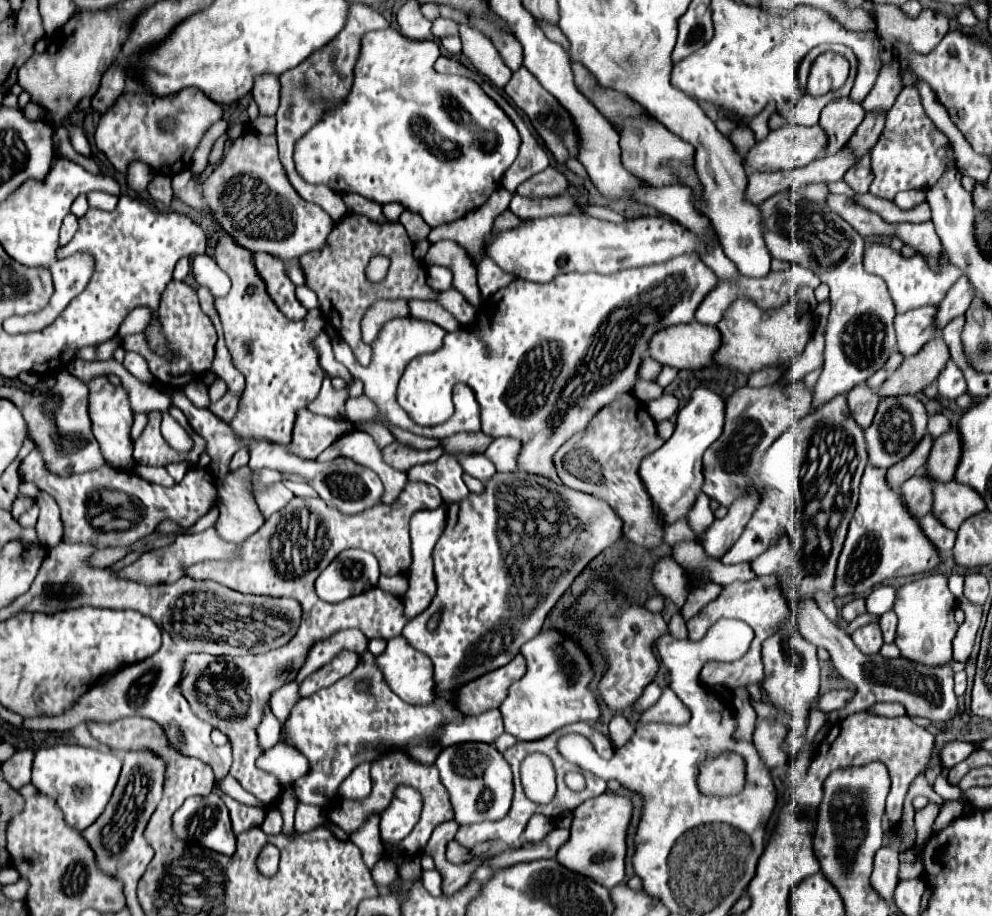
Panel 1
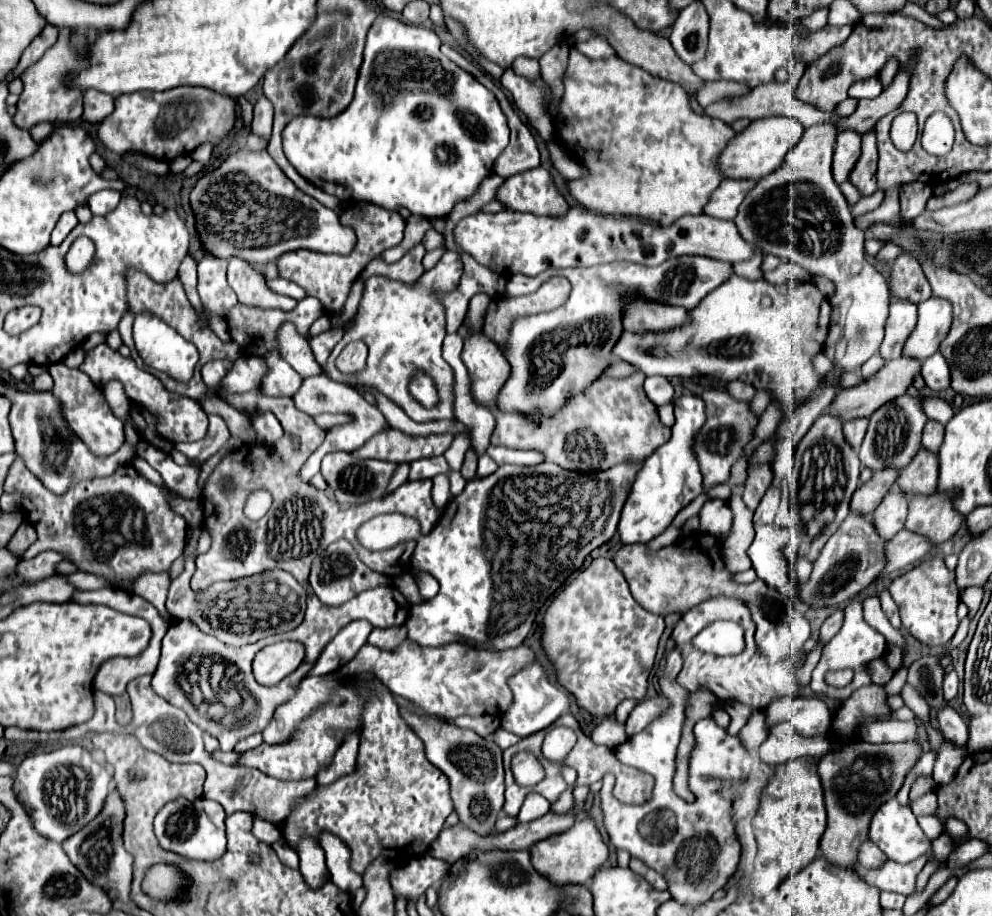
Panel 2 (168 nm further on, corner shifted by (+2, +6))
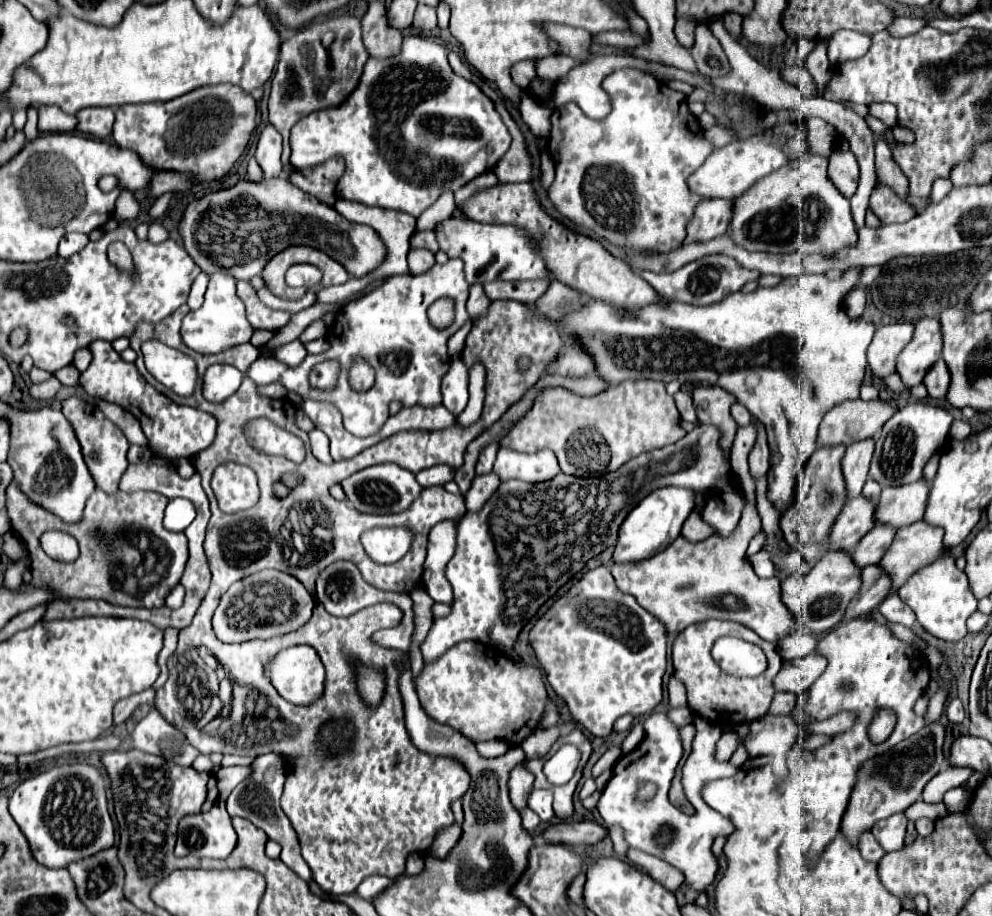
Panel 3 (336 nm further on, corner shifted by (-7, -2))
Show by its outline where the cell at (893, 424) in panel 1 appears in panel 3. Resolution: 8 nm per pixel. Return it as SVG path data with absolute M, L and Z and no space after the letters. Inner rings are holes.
M910 403L900 407L882 427L868 475L874 481L878 481L882 487L894 487L894 485L906 485L918 481L922 477L928 459L936 451L942 451L946 447L952 419L954 417L946 409L928 403Z

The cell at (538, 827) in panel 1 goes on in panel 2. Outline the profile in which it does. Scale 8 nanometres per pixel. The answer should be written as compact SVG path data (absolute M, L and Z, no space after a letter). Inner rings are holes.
M529 793L529 795L525 797L525 801L523 801L523 807L521 807L519 815L517 815L517 821L519 821L519 823L529 823L529 821L533 821L533 819L543 817L549 809L551 809L549 801L545 801L545 799L543 799L541 795L537 795L537 793Z

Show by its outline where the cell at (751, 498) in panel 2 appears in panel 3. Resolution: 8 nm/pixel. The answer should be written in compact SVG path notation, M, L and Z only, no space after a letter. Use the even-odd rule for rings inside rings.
M758 423L758 441L750 451L750 475L754 479L760 479L760 477L766 477L768 469L770 469L770 447L766 441L766 431Z

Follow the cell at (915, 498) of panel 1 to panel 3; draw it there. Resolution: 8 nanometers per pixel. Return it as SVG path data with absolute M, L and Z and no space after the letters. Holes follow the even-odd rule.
M876 525L870 533L864 535L864 539L852 549L852 557L856 565L872 565L878 563L890 543L896 537L896 529L890 529L890 525Z

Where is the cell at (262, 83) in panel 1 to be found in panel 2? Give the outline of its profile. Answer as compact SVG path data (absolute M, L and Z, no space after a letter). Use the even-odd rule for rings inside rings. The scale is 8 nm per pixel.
M265 95L259 97L253 109L253 121L251 121L251 133L269 141L273 127L273 105L269 105L269 99Z

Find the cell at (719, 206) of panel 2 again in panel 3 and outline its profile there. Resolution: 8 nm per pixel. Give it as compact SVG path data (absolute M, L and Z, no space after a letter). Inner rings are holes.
M704 199L694 211L694 219L688 225L688 237L684 239L684 243L708 241L710 237L724 235L730 227L732 211L732 199Z

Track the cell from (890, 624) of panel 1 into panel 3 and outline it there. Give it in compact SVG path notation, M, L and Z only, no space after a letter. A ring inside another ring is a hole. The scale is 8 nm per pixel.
M890 593L890 597L886 597L886 599L880 603L878 611L880 611L888 621L902 623L902 625L906 625L906 627L912 627L912 623L916 621L912 609L906 607L906 603L902 603L896 593Z

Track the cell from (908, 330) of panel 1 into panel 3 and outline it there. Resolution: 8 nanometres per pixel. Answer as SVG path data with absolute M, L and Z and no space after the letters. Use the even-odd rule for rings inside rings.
M906 323L882 325L868 347L870 369L882 379L888 375L894 375L896 357L910 343L912 335L914 335L914 325L906 325Z

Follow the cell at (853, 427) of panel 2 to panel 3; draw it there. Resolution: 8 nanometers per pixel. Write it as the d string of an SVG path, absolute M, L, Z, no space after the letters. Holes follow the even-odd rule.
M874 439L856 441L846 447L846 455L842 459L842 471L846 479L848 499L854 499L862 493L872 453L874 453Z

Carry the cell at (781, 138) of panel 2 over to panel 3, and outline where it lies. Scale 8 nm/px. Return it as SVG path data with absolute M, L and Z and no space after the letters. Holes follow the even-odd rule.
M752 135L742 141L740 139L732 141L726 147L716 149L704 161L704 165L698 167L696 173L690 175L688 185L694 193L702 195L704 199L710 199L710 197L736 199L742 193L746 193L756 181L774 173L776 169L780 169L790 161L790 157L786 157L786 151L784 151L788 143L790 143L790 137L786 135Z

